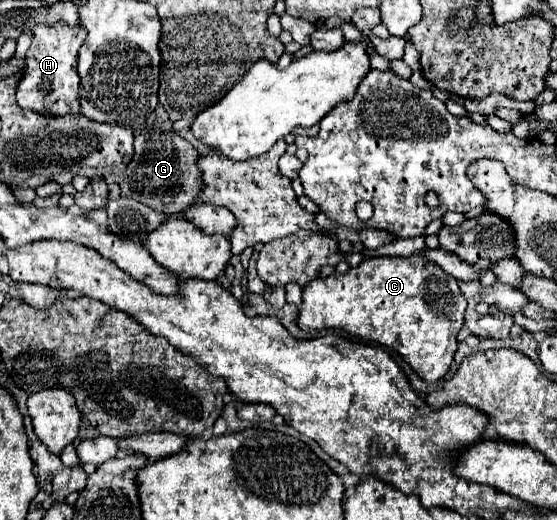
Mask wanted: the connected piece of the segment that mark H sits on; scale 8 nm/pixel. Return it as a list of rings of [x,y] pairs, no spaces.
[[[55,22],[51,26],[47,26],[47,24],[35,24],[33,26],[33,44],[25,56],[27,68],[25,68],[23,80],[19,82],[19,88],[17,88],[17,104],[21,108],[29,108],[29,110],[35,110],[35,112],[47,114],[47,116],[81,116],[77,50],[85,42],[85,36],[87,36],[87,32],[83,30],[83,26],[67,26],[65,22]]]

